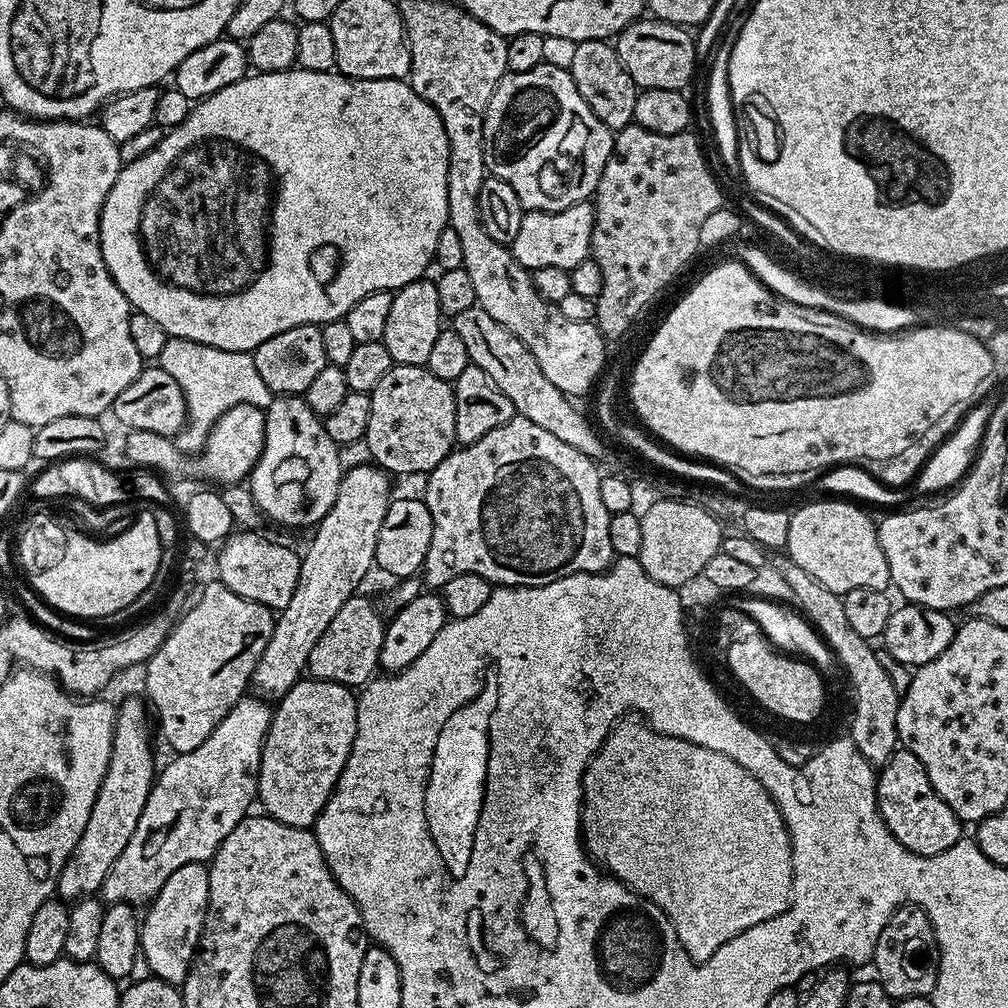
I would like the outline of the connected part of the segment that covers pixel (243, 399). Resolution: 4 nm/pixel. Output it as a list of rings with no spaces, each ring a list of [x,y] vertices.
[[[169,338],[166,346],[162,346],[162,354],[158,364],[159,367],[166,370],[166,374],[170,374],[170,378],[174,378],[174,382],[178,382],[178,386],[182,386],[182,394],[186,398],[188,419],[184,427],[174,437],[176,446],[181,452],[189,454],[199,452],[203,448],[210,430],[216,425],[218,418],[222,418],[222,414],[226,414],[226,410],[230,410],[239,404],[261,403],[260,392],[262,393],[262,385],[260,375],[258,374],[258,366],[254,366],[254,358],[250,352],[222,350],[209,344]]]

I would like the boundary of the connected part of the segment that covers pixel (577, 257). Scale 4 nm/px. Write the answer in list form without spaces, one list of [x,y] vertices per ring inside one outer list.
[[[588,202],[557,212],[525,211],[518,226],[518,235],[510,246],[514,258],[518,258],[520,265],[529,270],[542,266],[558,266],[571,270],[578,266],[578,262],[589,259],[595,221],[596,209]]]

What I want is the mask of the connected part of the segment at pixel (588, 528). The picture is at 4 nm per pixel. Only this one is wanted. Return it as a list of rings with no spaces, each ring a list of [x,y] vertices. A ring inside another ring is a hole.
[[[519,414],[512,417],[510,422],[506,422],[506,426],[498,426],[498,430],[490,430],[490,434],[482,434],[482,438],[478,438],[478,442],[473,444],[465,444],[457,447],[451,454],[449,454],[445,460],[438,462],[438,466],[433,472],[427,473],[426,479],[428,480],[424,484],[424,493],[422,493],[422,499],[424,505],[430,510],[430,518],[434,522],[434,538],[430,538],[430,550],[426,550],[426,558],[424,559],[424,566],[422,569],[422,577],[429,584],[429,589],[440,590],[446,582],[450,582],[450,578],[458,578],[458,574],[478,574],[478,578],[486,578],[493,586],[511,586],[514,588],[537,588],[543,584],[549,584],[554,582],[558,578],[566,578],[567,576],[573,576],[579,572],[606,572],[612,567],[614,563],[614,553],[610,546],[610,513],[606,510],[606,506],[602,506],[602,498],[598,491],[600,485],[600,478],[602,475],[601,469],[598,467],[597,461],[592,460],[586,454],[582,454],[578,450],[574,450],[574,446],[566,446],[566,442],[562,442],[558,438],[554,438],[554,434],[550,434],[550,430],[542,430],[542,426],[537,426],[534,422],[530,422],[530,418],[521,416]]]

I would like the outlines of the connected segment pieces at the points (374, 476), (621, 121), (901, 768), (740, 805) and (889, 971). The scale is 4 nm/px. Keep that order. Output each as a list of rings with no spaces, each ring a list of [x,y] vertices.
[[[375,463],[347,469],[341,475],[334,506],[330,506],[320,523],[315,525],[311,533],[312,545],[303,549],[294,595],[288,605],[279,609],[270,642],[266,642],[262,658],[258,658],[251,683],[257,693],[279,698],[296,685],[296,681],[305,675],[310,650],[314,650],[318,638],[322,638],[326,626],[330,626],[334,614],[338,614],[342,602],[357,595],[359,588],[356,587],[367,578],[368,571],[373,571],[378,530],[382,530],[382,518],[386,518],[390,503],[387,479],[384,469]]]
[[[581,40],[574,50],[569,68],[571,77],[584,101],[594,110],[595,116],[613,132],[633,123],[634,102],[637,101],[637,86],[627,74],[617,56],[615,47],[605,40]]]
[[[898,750],[879,769],[876,778],[876,805],[880,816],[894,838],[902,842],[914,854],[933,856],[950,850],[962,839],[962,822],[942,802],[942,798],[930,786],[930,778],[926,774],[926,766],[914,758],[914,754]]]
[[[624,718],[617,723],[600,749],[592,755],[592,761],[584,771],[584,796],[580,799],[580,835],[584,851],[601,869],[607,870],[627,888],[658,905],[664,915],[672,919],[672,928],[678,934],[688,957],[696,964],[704,964],[718,949],[726,946],[730,938],[742,934],[742,930],[750,930],[750,926],[758,926],[758,922],[766,922],[782,914],[792,903],[792,843],[788,827],[778,806],[770,798],[764,781],[758,779],[755,772],[742,770],[742,766],[734,762],[732,756],[718,754],[718,750],[706,750],[706,746],[698,746],[682,738],[655,732],[647,723],[632,719],[636,718]]]
[[[917,904],[902,905],[886,922],[882,934],[878,934],[872,960],[876,964],[875,975],[882,990],[886,990],[893,1001],[915,996],[931,997],[940,978],[940,947],[926,910],[922,910]]]

